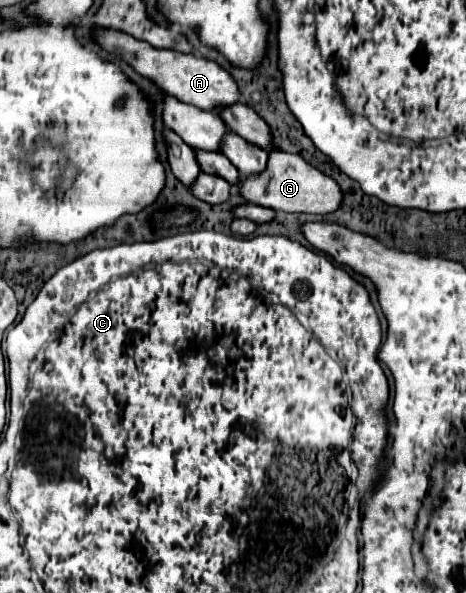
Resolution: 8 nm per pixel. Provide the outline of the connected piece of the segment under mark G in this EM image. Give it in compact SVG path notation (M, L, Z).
M272 151L264 173L242 179L240 195L244 199L248 199L250 203L258 203L258 205L270 207L274 211L328 215L340 207L344 191L332 177L328 177L322 171L318 171L316 167L308 165L302 157L284 153L284 151Z

